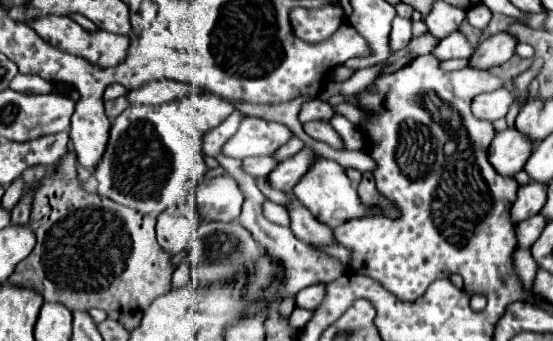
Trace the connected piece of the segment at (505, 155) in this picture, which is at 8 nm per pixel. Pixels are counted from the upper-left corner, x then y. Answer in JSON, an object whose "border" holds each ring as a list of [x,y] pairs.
{"border":[[[506,129],[496,133],[496,137],[490,143],[488,159],[494,165],[494,169],[500,175],[516,175],[532,155],[534,141],[520,133],[518,129]]]}

